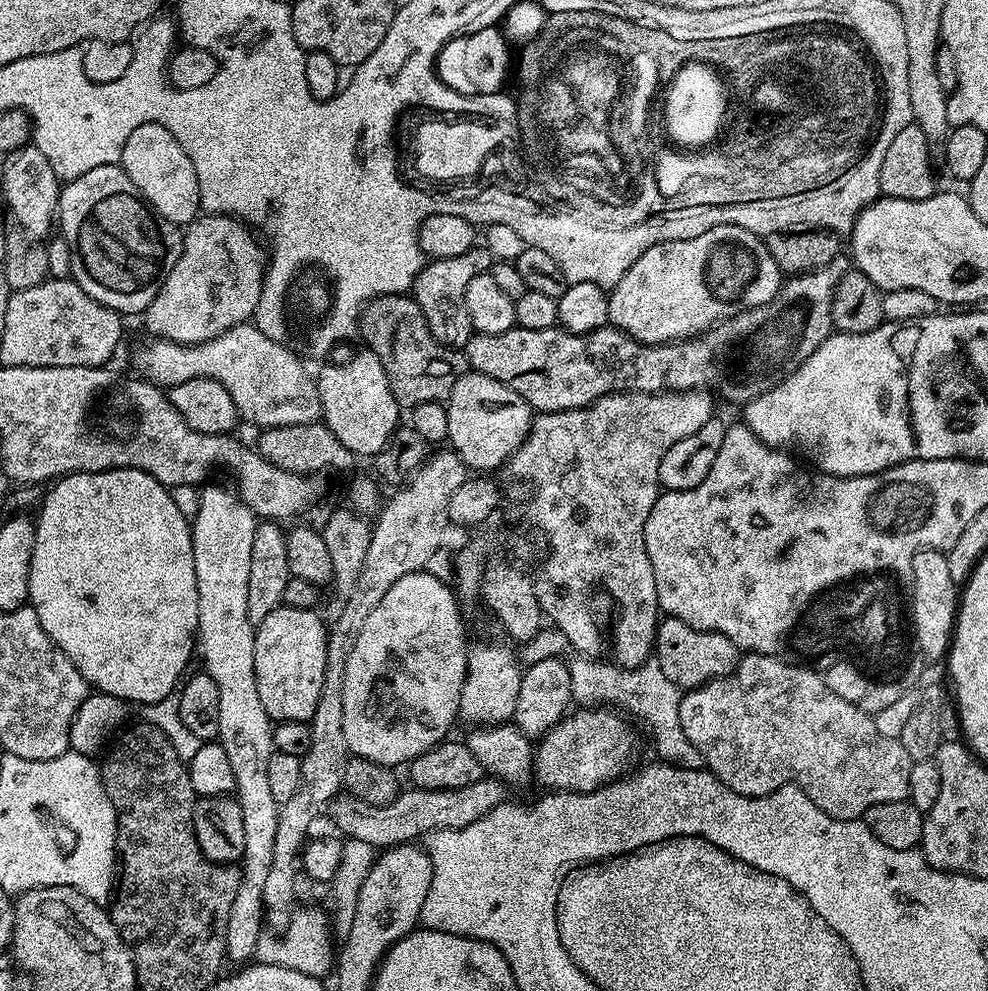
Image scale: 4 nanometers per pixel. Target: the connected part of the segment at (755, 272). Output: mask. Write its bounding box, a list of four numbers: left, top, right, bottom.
[608,224,781,344]

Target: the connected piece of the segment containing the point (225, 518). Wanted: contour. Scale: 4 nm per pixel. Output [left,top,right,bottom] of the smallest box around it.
[191,482,280,966]

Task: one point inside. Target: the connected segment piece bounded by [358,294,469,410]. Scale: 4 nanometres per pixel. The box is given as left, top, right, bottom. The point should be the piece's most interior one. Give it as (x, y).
(420, 369)

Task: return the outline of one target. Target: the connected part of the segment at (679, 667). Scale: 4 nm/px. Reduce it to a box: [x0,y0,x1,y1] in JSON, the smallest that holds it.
[654,616,741,690]

